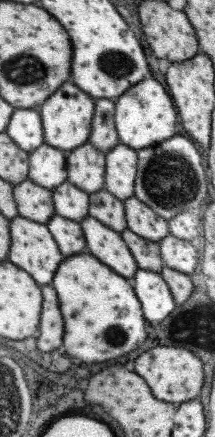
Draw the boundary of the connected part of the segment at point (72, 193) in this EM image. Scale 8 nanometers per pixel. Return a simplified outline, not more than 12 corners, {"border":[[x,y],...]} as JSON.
{"border":[[68,181],[51,190],[54,214],[88,216],[88,193]]}

